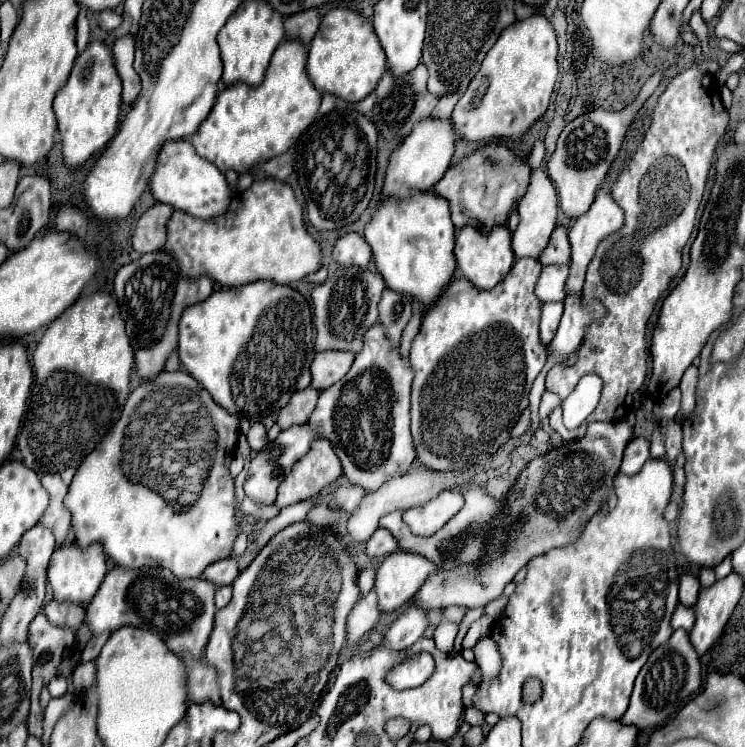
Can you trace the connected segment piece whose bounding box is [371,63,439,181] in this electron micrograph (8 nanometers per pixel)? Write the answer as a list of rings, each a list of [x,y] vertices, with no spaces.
[[[419,63],[413,71],[409,71],[407,75],[401,75],[401,77],[395,77],[391,71],[387,71],[383,75],[383,79],[379,81],[377,89],[375,89],[375,95],[377,95],[377,103],[373,107],[373,117],[371,121],[375,123],[381,139],[385,139],[387,143],[381,143],[379,147],[379,157],[377,157],[377,181],[383,179],[385,175],[385,167],[387,167],[387,161],[389,161],[389,155],[393,151],[393,145],[395,143],[401,143],[407,135],[407,131],[411,131],[411,125],[417,123],[419,119],[423,117],[429,117],[431,111],[433,111],[433,105],[437,105],[439,97],[437,95],[431,95],[425,87],[427,83],[427,67],[423,63]]]

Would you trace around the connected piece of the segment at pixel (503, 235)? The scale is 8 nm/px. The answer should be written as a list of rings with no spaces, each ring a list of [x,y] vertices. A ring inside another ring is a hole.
[[[465,227],[457,231],[455,237],[455,259],[457,269],[463,273],[465,279],[469,279],[477,289],[491,291],[513,267],[513,251],[511,251],[511,233],[507,227],[495,227],[491,229],[491,235],[481,233],[479,229]]]

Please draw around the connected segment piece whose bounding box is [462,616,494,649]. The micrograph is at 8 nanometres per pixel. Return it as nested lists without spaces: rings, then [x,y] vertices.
[[[486,616],[472,623],[462,641],[462,647],[464,649],[472,649],[479,639],[489,636],[493,623],[494,621]]]

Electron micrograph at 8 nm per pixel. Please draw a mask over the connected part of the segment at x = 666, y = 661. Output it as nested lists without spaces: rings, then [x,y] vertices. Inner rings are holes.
[[[683,629],[673,631],[671,639],[663,645],[659,645],[647,659],[647,663],[641,667],[635,687],[631,693],[631,703],[625,715],[621,717],[621,723],[635,725],[637,729],[657,727],[667,723],[687,701],[689,697],[699,689],[701,685],[701,663],[693,647],[689,645],[689,637]]]

